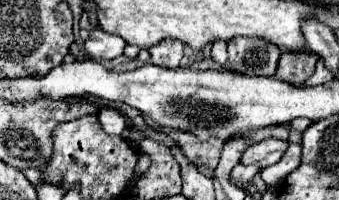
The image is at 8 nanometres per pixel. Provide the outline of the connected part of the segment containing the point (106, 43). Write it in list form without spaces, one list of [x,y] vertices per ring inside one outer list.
[[[100,28],[90,32],[90,38],[86,40],[86,52],[92,60],[114,60],[124,54],[126,42],[124,38],[116,34],[108,34]]]

